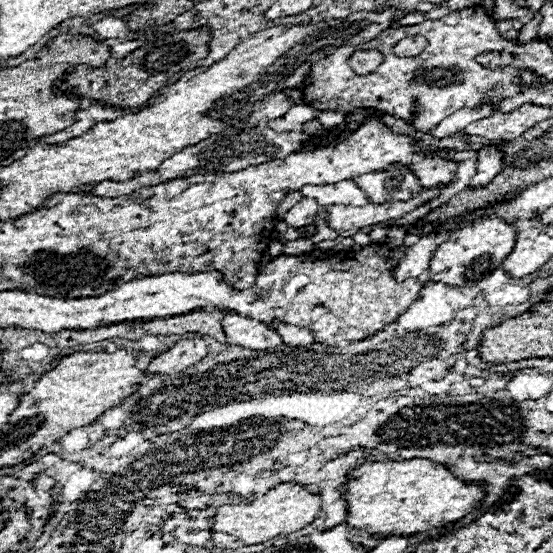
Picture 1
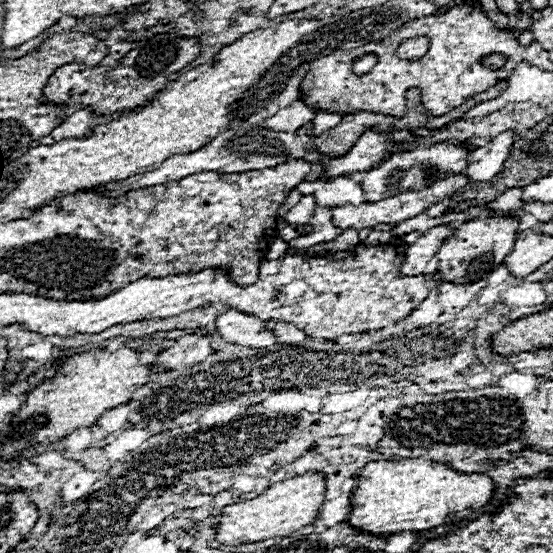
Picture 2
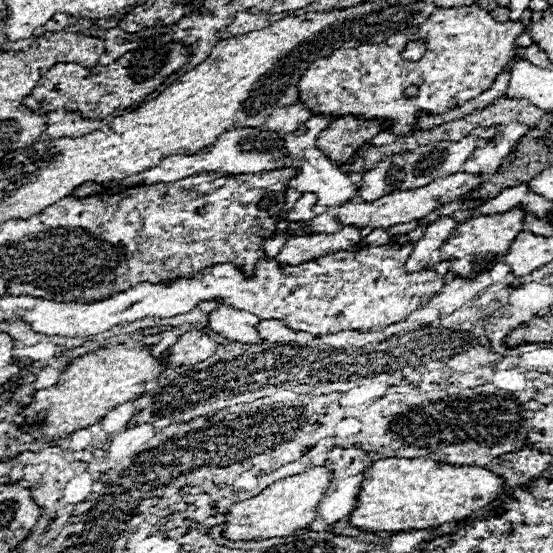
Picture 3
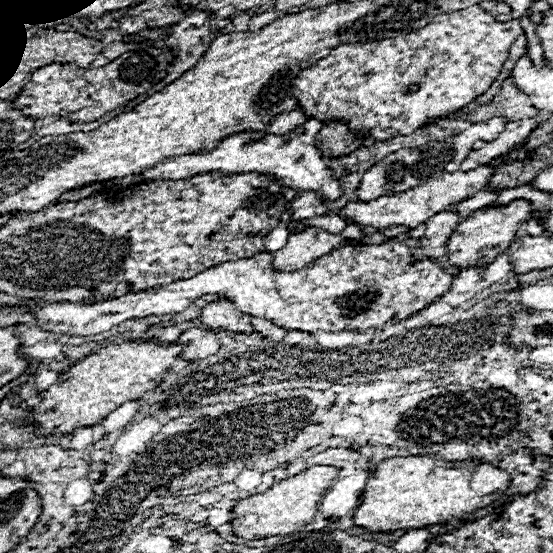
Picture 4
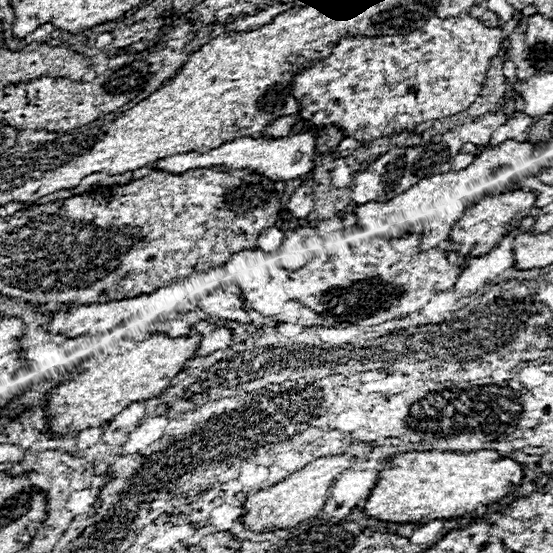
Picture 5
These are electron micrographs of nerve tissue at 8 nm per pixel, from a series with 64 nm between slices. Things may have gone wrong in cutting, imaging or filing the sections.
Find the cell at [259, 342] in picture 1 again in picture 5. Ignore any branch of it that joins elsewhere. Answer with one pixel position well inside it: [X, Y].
[228, 308]

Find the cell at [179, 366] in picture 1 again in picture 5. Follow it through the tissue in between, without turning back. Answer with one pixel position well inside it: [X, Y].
[214, 338]

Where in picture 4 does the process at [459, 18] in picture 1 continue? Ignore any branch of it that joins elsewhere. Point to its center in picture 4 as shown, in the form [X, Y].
[455, 59]

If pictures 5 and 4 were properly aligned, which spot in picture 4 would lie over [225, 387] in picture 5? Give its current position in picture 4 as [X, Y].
[220, 389]

